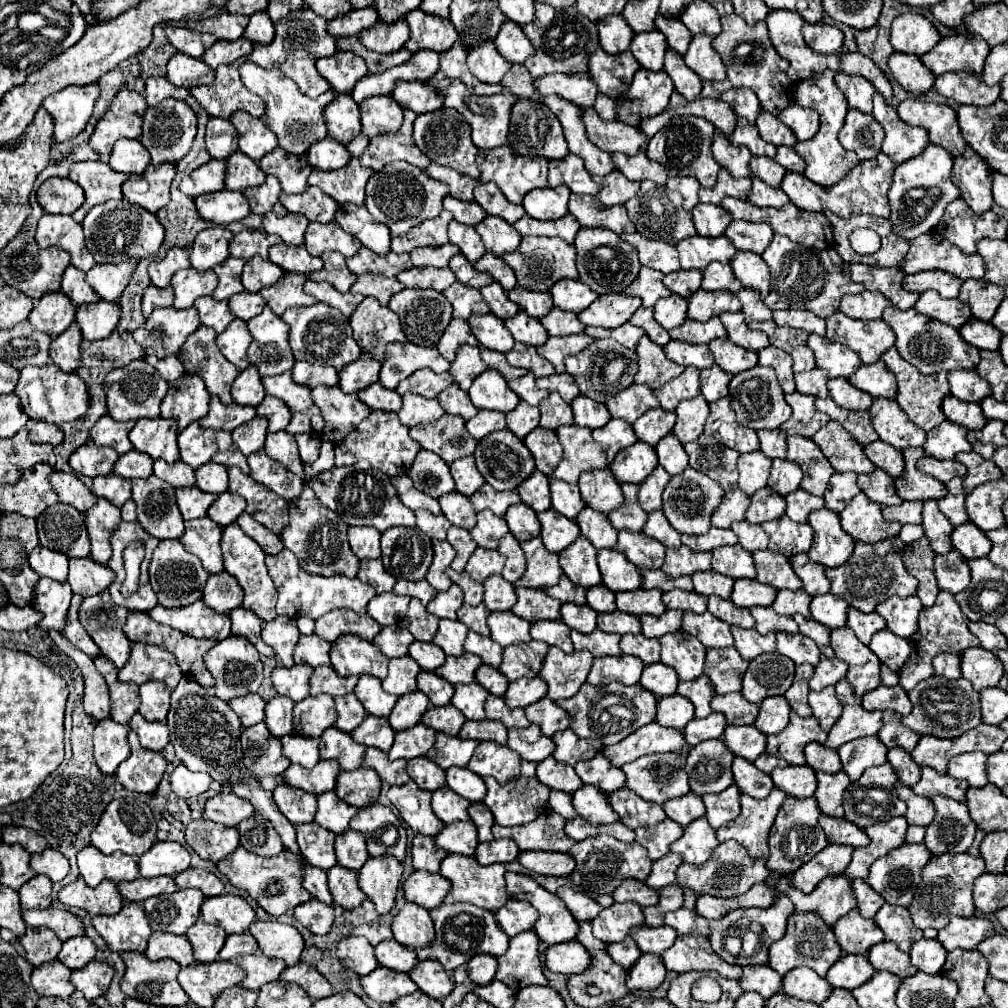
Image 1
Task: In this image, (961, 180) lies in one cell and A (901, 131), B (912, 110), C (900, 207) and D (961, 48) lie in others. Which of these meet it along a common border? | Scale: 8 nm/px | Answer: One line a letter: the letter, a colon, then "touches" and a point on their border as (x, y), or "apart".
A: apart
B: touches (960, 154)
C: touches (951, 178)
D: apart

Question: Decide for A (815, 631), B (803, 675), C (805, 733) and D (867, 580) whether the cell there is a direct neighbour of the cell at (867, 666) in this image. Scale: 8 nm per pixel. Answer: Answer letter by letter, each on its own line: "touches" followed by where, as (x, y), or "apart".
A: touches (830, 645)
B: apart
C: apart
D: apart

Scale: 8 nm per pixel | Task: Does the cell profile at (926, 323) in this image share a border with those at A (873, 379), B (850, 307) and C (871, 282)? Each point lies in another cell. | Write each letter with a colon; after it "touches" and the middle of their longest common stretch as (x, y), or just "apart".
A: apart
B: touches (885, 309)
C: touches (902, 309)

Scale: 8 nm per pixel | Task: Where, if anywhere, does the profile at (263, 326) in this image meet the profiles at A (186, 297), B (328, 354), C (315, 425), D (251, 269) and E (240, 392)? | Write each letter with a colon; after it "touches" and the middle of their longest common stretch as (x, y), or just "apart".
A: apart
B: touches (288, 338)
C: touches (276, 375)
D: apart
E: touches (256, 368)

